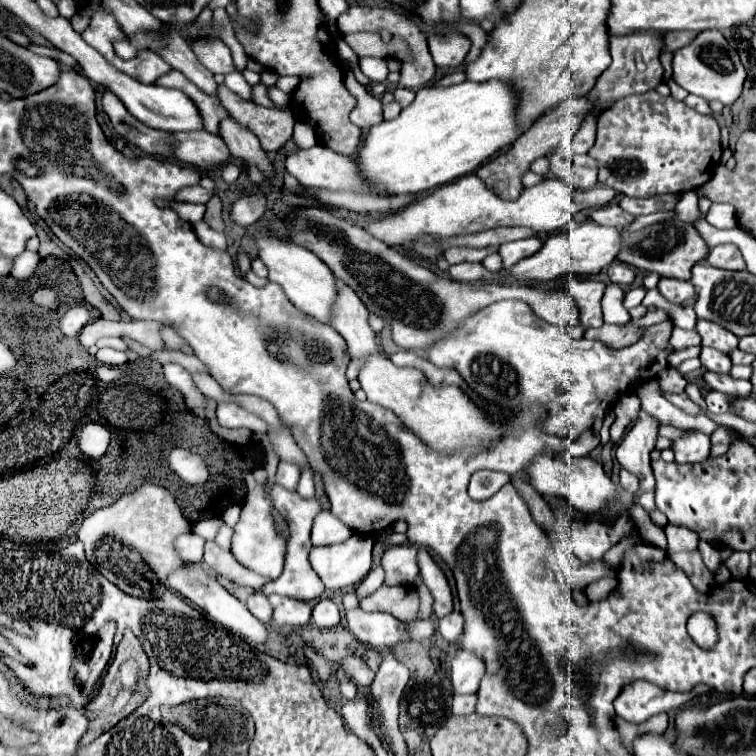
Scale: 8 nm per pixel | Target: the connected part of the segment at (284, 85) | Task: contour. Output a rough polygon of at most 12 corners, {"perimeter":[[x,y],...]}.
{"perimeter":[[282,76],[275,86],[291,94],[300,79],[294,76]]}

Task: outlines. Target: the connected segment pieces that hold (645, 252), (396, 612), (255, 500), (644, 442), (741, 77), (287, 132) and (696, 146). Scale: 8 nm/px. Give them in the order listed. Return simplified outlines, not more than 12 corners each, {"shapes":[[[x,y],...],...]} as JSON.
{"shapes":[[[656,222],[624,238],[618,260],[690,280],[708,246],[690,222]],[[380,586],[362,598],[366,612],[388,612],[402,622],[416,618],[418,592]],[[252,476],[232,554],[254,572],[278,578],[286,540],[272,502]],[[646,412],[622,438],[616,458],[638,478],[640,494],[654,490],[650,452],[658,420]],[[720,30],[674,52],[674,80],[732,106],[746,80]],[[224,84],[218,98],[266,152],[292,138],[292,110],[242,100]],[[656,90],[598,118],[598,182],[650,198],[704,186],[712,116]]]}

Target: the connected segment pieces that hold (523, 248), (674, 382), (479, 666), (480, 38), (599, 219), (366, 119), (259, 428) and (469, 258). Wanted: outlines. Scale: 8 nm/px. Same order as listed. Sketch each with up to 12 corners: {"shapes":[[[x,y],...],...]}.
{"shapes":[[[536,236],[502,244],[502,270],[536,254]],[[666,368],[656,376],[666,392],[682,392],[682,374]],[[458,650],[450,670],[454,694],[478,692],[484,660]],[[458,24],[472,40],[472,50],[466,62],[470,64],[480,56],[488,34],[476,24]],[[618,204],[592,210],[590,220],[602,226],[628,226],[634,218]],[[346,72],[346,88],[358,104],[350,120],[358,128],[380,124],[382,104]],[[218,404],[224,428],[266,432],[266,422],[236,404]],[[450,248],[444,252],[448,264],[482,262],[498,248]]]}

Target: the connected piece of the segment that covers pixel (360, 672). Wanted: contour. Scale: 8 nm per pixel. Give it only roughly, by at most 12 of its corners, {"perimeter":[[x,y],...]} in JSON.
{"perimeter":[[360,656],[342,660],[342,670],[358,686],[370,686],[374,672]]}

